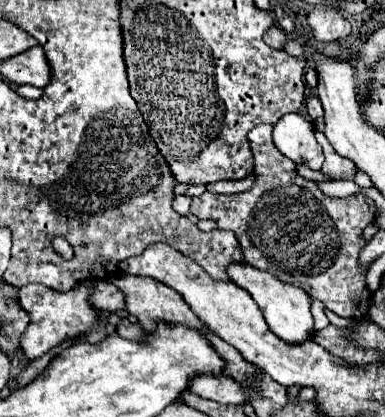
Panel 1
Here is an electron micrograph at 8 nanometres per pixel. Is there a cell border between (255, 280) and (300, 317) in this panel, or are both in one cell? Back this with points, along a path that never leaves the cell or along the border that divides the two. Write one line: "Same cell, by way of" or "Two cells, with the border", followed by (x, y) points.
Same cell, by way of (275, 299)

